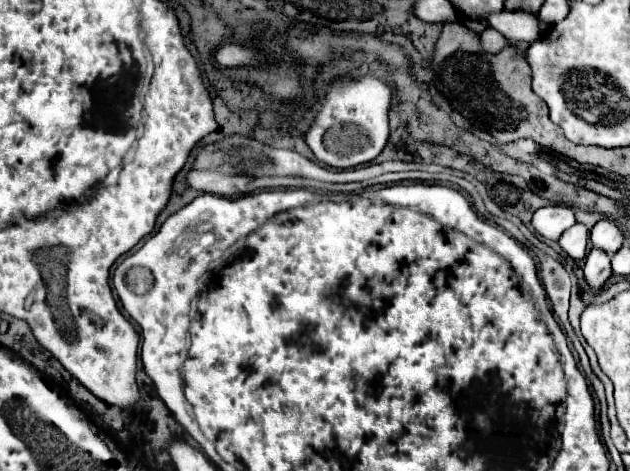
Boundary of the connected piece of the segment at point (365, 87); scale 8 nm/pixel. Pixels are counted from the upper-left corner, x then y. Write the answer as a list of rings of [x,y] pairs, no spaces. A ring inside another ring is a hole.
[[[373,75],[357,81],[335,81],[311,131],[305,135],[305,141],[311,147],[313,155],[333,169],[351,169],[373,161],[383,151],[389,137],[387,111],[391,105],[391,93],[393,89]]]

